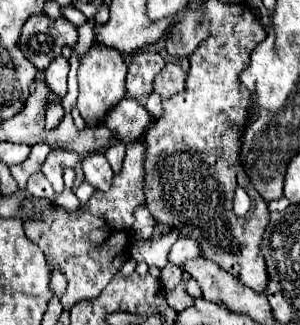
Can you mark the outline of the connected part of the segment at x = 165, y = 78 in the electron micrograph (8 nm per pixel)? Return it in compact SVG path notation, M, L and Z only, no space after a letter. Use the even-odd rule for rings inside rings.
M167 62L163 72L157 74L155 78L155 92L161 94L161 98L171 98L177 92L185 90L185 80L187 80L187 72L173 62Z

